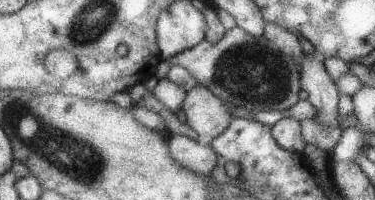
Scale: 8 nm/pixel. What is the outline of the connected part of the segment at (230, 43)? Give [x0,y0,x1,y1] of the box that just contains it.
[163,26,301,112]

